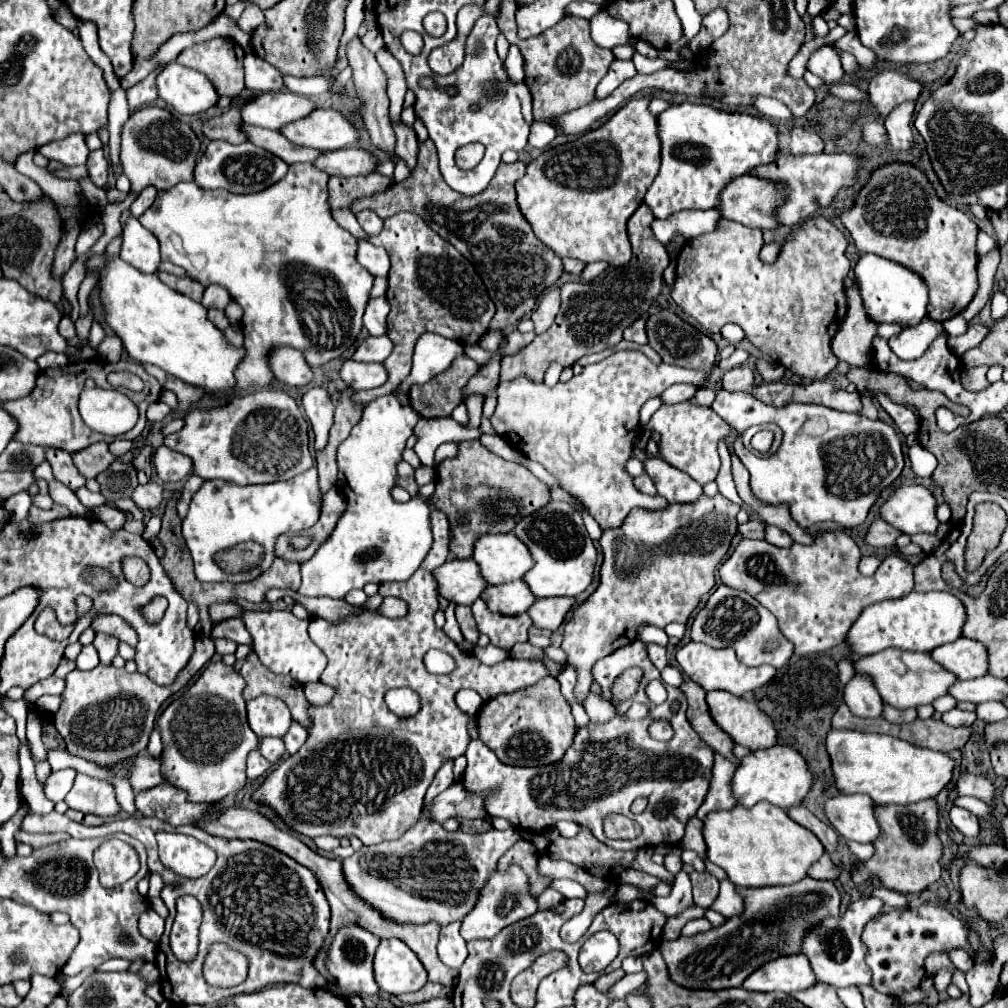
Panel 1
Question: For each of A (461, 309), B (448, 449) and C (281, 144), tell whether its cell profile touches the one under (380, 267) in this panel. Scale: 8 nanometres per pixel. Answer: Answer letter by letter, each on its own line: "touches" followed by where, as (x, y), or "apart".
A: touches (387, 254)
B: apart
C: apart

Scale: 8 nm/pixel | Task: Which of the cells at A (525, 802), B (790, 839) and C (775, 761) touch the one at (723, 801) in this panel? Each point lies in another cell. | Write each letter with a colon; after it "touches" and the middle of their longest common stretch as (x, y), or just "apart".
A: touches (710, 784)
B: touches (719, 810)
C: touches (731, 786)

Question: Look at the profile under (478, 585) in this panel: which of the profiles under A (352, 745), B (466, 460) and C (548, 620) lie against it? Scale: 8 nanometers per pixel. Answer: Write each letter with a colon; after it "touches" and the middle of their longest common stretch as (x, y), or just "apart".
A: touches (435, 577)
B: touches (461, 558)
C: apart

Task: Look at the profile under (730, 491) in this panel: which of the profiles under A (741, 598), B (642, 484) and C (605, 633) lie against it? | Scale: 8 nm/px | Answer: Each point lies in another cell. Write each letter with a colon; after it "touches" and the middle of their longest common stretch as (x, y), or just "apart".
A: apart
B: apart
C: touches (729, 500)

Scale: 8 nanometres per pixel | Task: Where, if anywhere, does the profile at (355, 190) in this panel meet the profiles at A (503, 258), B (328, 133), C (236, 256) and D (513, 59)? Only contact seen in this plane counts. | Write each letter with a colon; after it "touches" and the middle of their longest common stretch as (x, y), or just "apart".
A: touches (371, 195)
B: apart
C: touches (328, 193)
D: apart

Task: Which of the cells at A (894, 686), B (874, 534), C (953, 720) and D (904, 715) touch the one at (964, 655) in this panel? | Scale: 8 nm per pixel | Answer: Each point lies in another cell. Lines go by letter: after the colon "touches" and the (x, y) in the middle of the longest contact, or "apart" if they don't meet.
A: touches (943, 666)
B: apart
C: apart
D: apart

